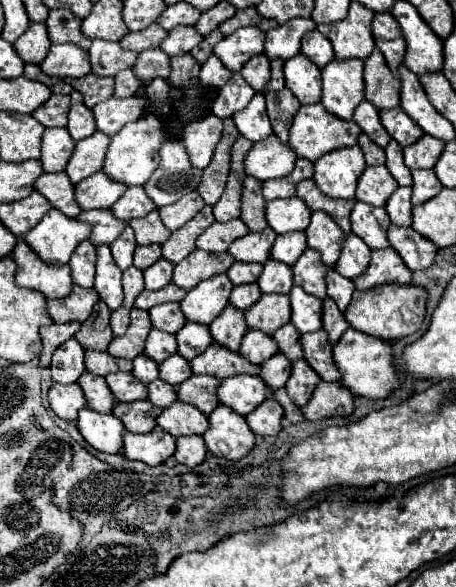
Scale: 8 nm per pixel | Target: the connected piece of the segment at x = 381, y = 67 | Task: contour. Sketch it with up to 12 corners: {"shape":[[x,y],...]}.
{"shape":[[379,50],[365,60],[365,100],[399,106],[399,78]]}

